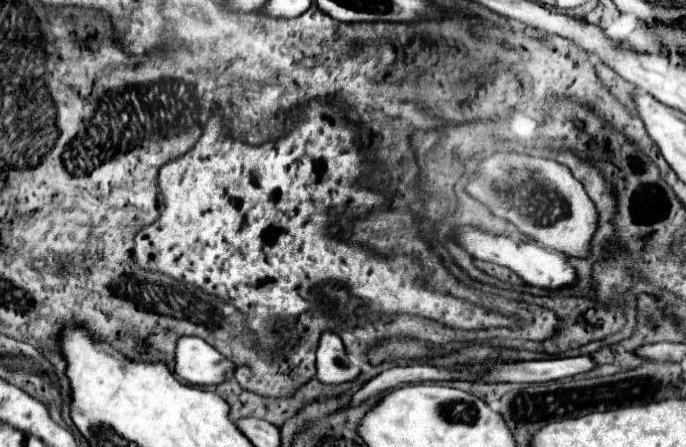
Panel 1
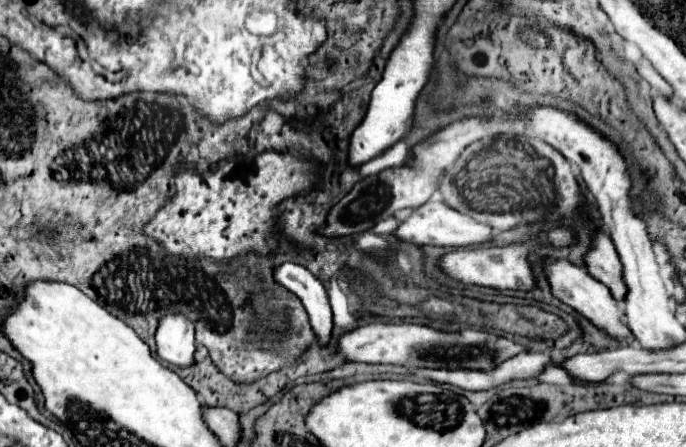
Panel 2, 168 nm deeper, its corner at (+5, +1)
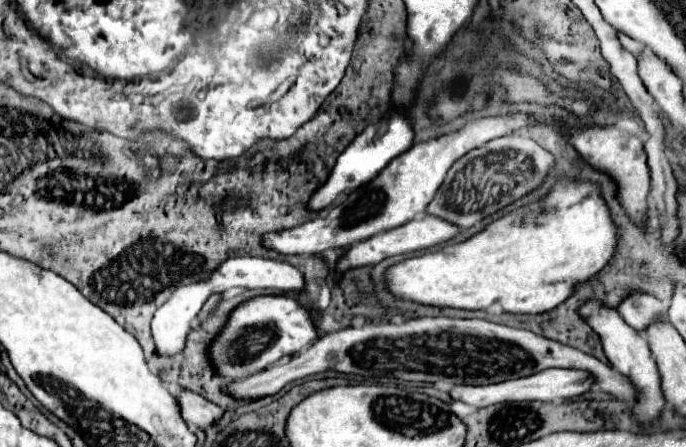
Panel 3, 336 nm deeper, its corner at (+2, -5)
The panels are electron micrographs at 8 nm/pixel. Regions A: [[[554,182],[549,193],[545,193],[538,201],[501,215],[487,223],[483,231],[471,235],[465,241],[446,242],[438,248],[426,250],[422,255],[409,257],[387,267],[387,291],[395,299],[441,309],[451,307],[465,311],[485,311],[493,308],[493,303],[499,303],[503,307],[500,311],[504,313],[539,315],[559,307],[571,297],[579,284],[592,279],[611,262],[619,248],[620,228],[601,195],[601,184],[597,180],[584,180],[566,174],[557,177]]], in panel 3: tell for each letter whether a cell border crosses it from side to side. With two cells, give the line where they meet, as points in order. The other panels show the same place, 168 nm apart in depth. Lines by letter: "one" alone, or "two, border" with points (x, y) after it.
A: one

